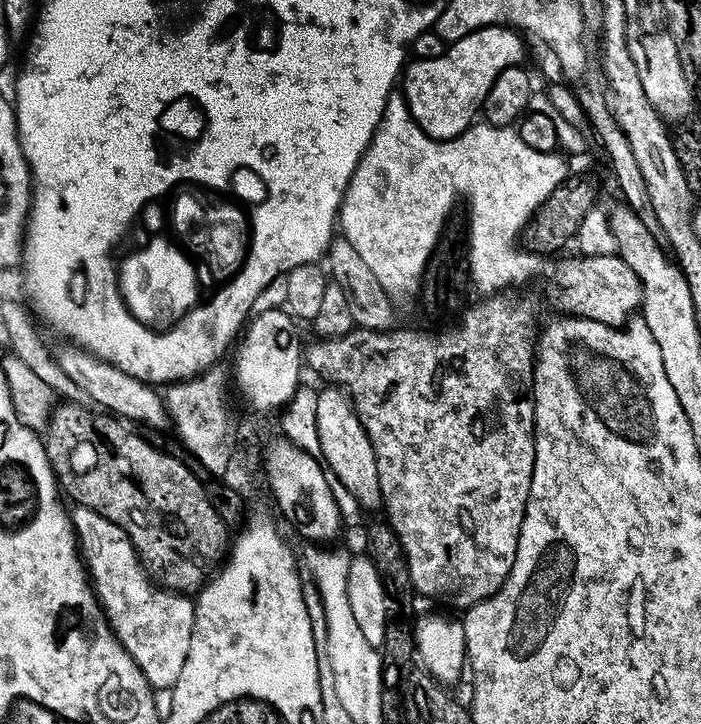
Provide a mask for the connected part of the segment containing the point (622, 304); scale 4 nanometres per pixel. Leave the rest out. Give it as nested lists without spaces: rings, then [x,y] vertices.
[[[574,254],[556,268],[552,276],[552,296],[561,313],[597,320],[609,326],[623,326],[643,305],[642,282],[619,254],[585,256]]]

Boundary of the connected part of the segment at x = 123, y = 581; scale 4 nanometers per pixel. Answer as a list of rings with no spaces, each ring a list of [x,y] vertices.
[[[73,507],[70,515],[90,583],[116,641],[134,658],[153,689],[172,689],[186,666],[195,603],[187,595],[154,583],[122,526],[89,508]]]

